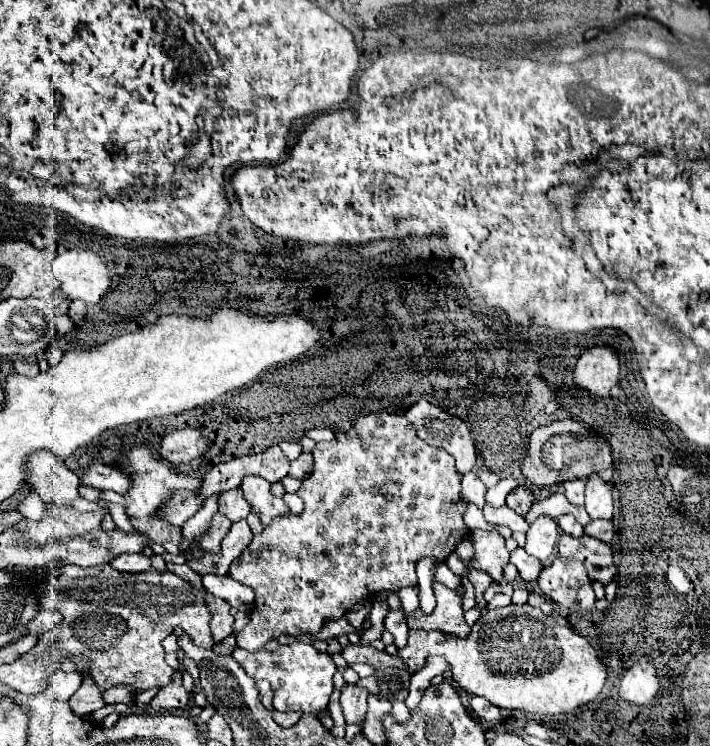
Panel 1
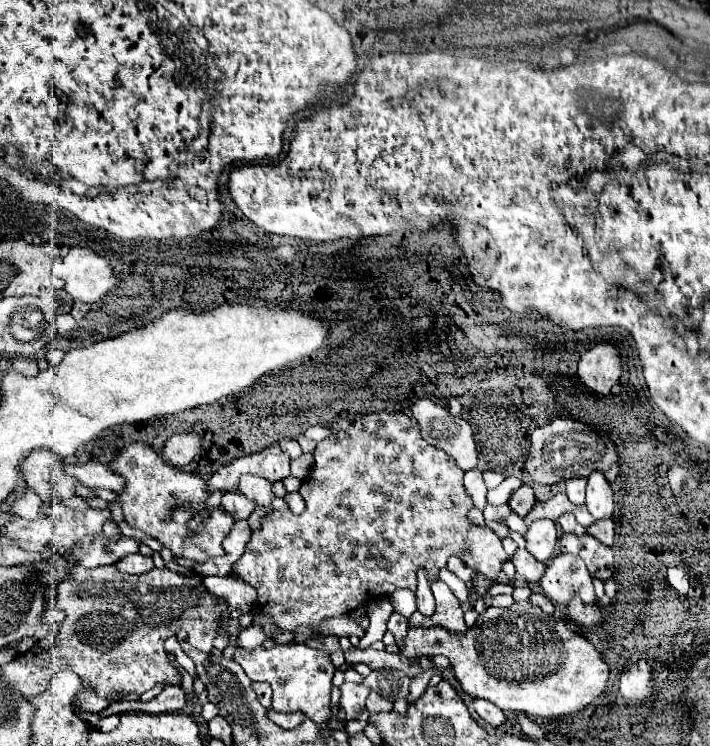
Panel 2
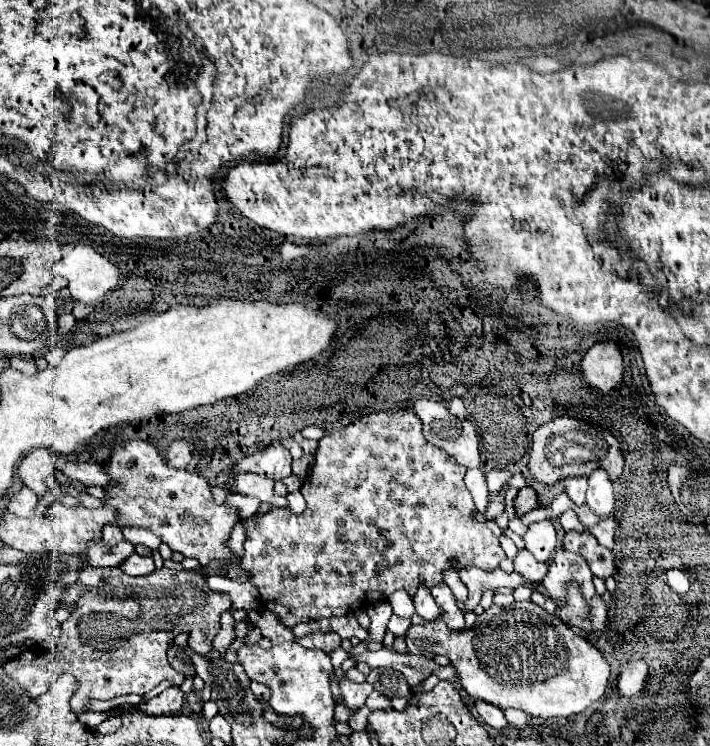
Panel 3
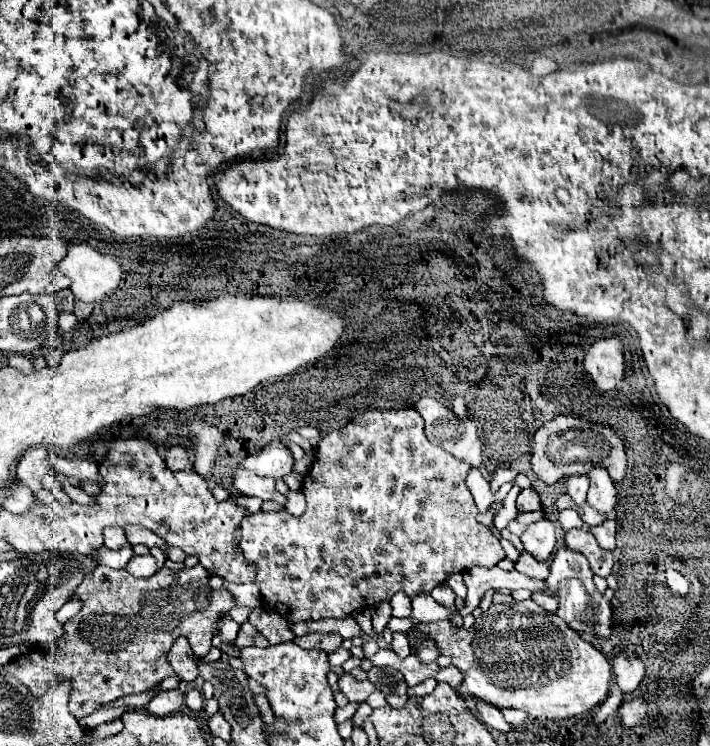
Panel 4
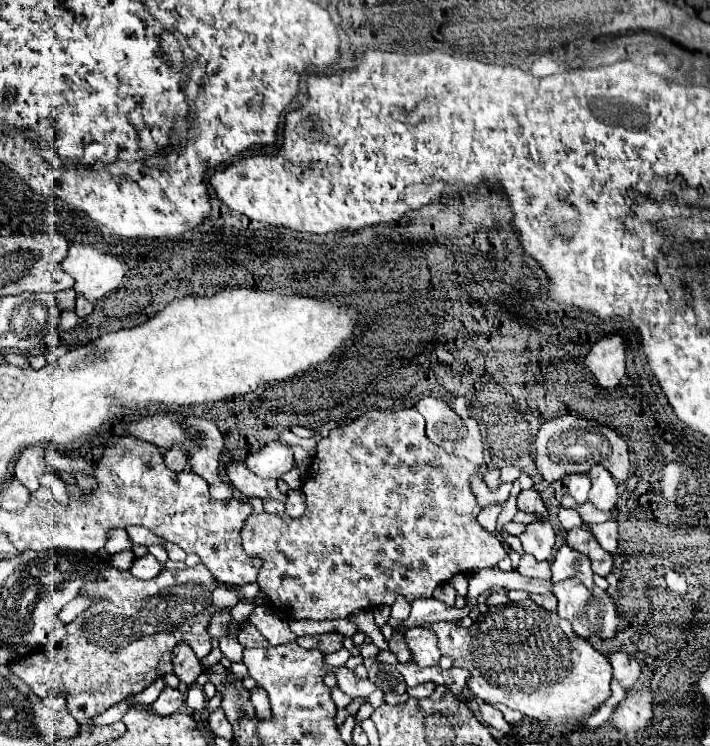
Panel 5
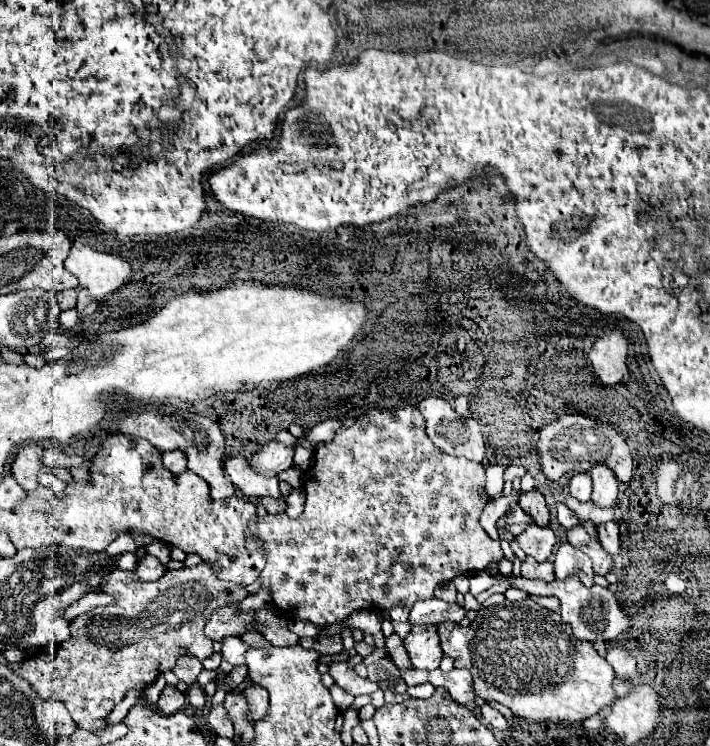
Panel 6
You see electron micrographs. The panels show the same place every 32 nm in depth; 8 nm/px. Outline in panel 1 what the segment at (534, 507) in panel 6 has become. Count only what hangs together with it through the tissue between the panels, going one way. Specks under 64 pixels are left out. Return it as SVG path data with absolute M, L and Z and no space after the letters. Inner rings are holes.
M518 486L516 490L512 490L506 498L506 504L508 508L512 508L516 514L520 516L526 516L526 512L530 510L530 504L534 502L534 496L532 492L526 488L526 486Z

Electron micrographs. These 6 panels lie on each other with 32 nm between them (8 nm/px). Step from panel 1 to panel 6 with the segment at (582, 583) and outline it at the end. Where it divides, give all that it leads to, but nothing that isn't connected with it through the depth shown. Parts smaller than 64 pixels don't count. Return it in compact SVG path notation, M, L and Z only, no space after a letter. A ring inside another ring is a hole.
M562 542L556 556L554 556L554 576L556 580L564 580L568 576L578 576L588 588L594 586L592 582L592 562L584 552L572 548L568 542Z

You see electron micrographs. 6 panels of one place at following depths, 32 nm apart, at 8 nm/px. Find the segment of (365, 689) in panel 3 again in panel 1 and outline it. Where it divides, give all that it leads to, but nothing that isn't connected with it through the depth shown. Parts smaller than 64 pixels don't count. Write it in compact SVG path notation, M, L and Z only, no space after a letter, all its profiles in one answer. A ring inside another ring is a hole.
M346 684L342 688L340 706L344 710L346 724L358 724L360 728L364 728L366 712L368 712L366 698L368 698L368 692L364 688L358 688L356 684Z

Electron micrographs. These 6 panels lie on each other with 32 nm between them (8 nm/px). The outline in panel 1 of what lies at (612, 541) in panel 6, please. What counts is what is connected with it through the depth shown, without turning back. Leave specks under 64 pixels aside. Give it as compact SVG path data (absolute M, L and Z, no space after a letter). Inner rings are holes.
M592 520L590 524L584 526L584 534L610 544L614 536L614 524L610 520Z

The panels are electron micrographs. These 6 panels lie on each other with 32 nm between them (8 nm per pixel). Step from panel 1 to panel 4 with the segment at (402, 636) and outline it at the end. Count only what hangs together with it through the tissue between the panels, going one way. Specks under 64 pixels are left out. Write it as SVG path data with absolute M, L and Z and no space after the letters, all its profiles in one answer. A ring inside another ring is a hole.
M392 616L390 618L390 624L388 624L388 628L392 632L400 632L400 634L406 634L412 626L414 626L412 618L396 618L396 616Z

